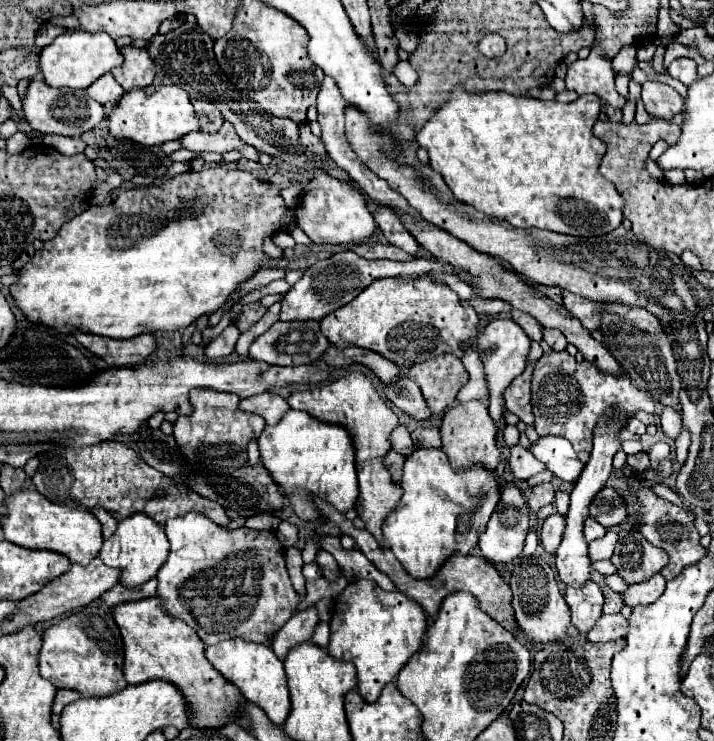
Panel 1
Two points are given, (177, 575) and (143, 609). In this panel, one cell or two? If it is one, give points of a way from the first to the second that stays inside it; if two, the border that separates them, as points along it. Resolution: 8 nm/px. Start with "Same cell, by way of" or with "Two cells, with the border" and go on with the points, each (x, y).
Two cells, with the border (157, 595), (162, 601), (165, 611), (174, 618), (183, 620), (190, 628), (193, 628), (193, 631), (196, 631), (200, 640), (206, 645)

